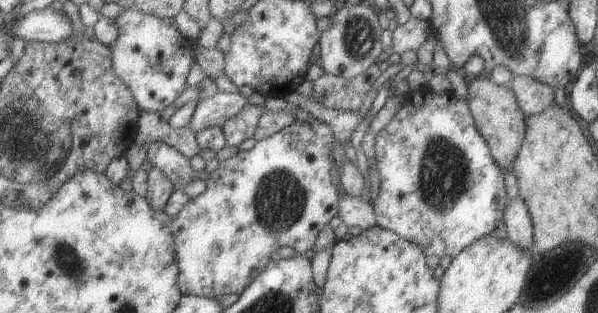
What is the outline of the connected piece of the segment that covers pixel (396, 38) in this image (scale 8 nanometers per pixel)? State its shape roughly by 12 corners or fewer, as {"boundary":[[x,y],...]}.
{"boundary":[[409,17],[392,26],[390,52],[417,51],[431,32],[426,20]]}

